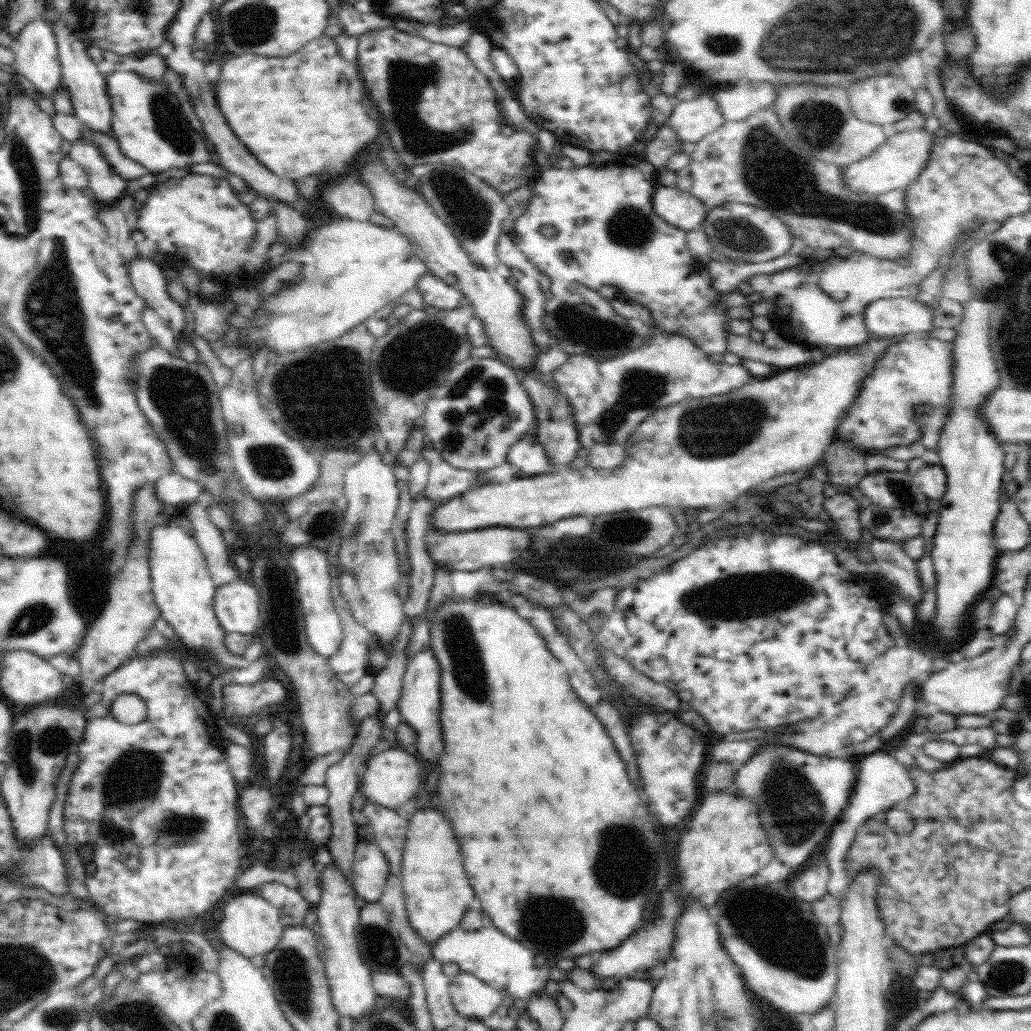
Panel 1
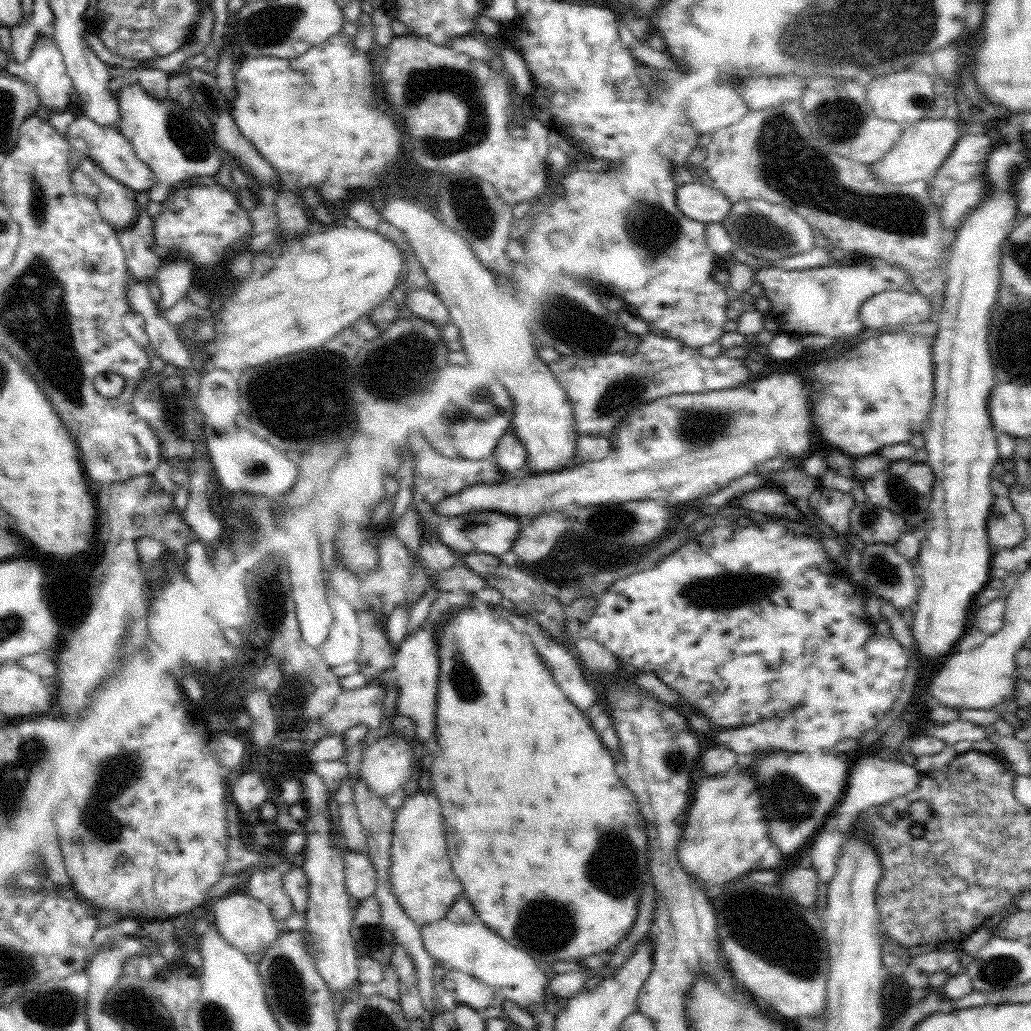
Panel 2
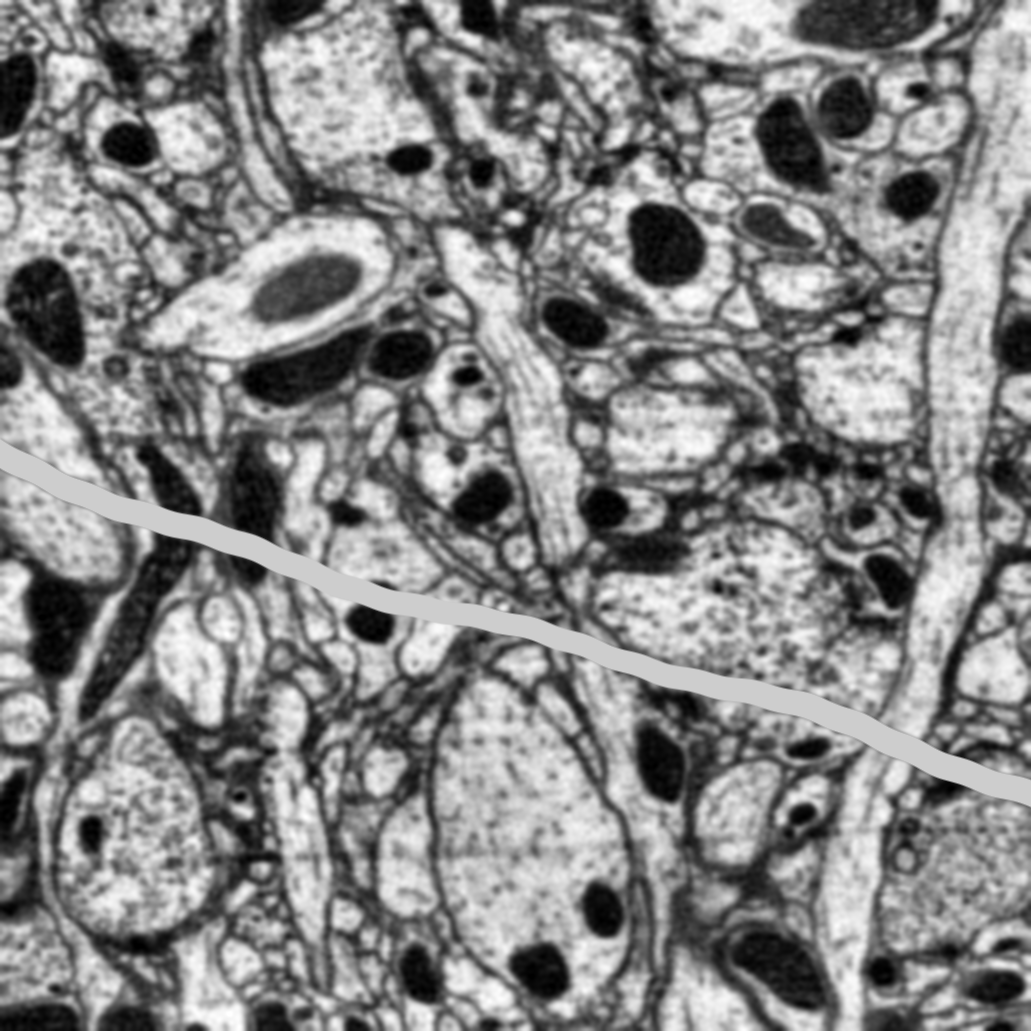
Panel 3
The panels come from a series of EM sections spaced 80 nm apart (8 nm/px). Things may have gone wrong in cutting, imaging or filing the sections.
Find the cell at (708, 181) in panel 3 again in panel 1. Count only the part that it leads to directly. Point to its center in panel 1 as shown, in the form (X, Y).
(685, 211)

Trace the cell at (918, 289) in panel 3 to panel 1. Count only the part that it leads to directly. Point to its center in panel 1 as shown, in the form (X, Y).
(894, 316)

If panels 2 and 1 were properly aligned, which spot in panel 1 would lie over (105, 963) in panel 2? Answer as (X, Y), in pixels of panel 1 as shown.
(114, 969)

